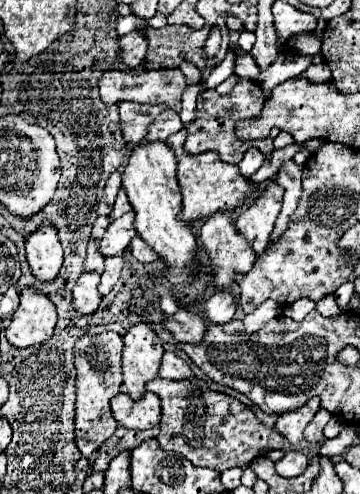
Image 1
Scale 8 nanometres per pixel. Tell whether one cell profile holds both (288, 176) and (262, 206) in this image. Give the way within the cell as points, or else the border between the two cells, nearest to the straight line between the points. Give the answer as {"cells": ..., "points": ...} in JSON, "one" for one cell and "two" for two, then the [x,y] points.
{"cells":"two","points":[[269,245],[269,237],[272,233],[276,218],[280,213],[284,195],[284,189],[281,189],[281,186],[276,181],[273,181]]}

